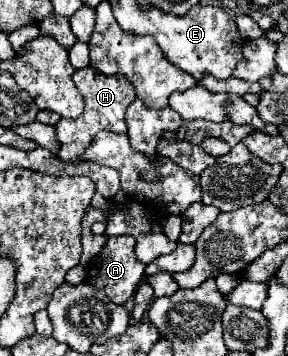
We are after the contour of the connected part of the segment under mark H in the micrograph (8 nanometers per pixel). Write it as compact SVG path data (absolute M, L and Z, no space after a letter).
M92 66L76 70L72 78L74 78L74 84L76 84L78 92L84 96L84 112L76 120L62 118L56 124L56 134L58 134L58 140L60 140L58 158L68 160L68 162L82 162L82 154L86 152L92 138L100 130L126 132L124 114L126 114L126 108L130 106L130 102L136 98L136 94L134 94L134 86L128 82L128 78L122 78L122 74L104 76L98 70L94 70Z

